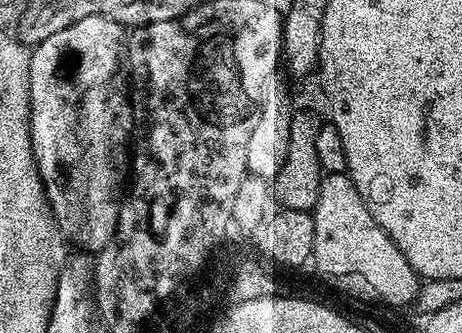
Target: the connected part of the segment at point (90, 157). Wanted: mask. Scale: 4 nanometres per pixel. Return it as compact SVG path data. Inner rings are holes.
M101 16L82 18L82 22L74 22L72 26L66 26L66 30L58 30L58 34L50 34L50 38L46 38L31 49L30 55L32 61L28 75L28 125L32 131L32 153L36 159L36 169L44 183L48 205L52 208L52 216L60 227L60 233L69 245L77 244L75 247L85 253L99 253L101 248L105 248L112 241L112 236L116 233L120 205L126 192L125 184L130 176L130 145L134 140L134 121L130 99L130 76L126 71L125 25Z

